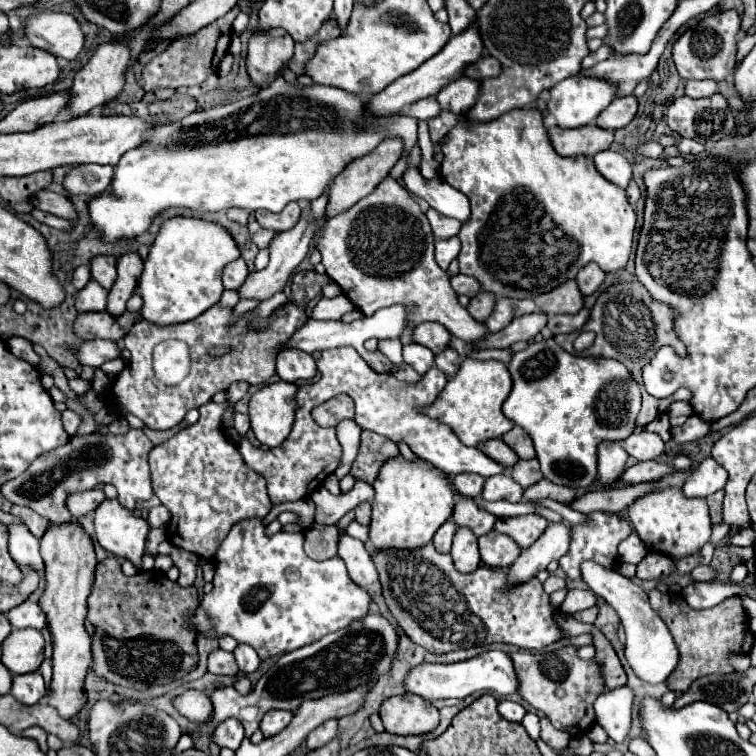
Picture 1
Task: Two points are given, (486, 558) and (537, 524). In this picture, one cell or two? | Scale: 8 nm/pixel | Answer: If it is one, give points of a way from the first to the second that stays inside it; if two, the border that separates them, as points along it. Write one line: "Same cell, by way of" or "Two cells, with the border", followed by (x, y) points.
Two cells, with the border (494, 529), (501, 532), (501, 534), (507, 534), (507, 536), (513, 538), (513, 540), (515, 540), (515, 542), (517, 542), (517, 544), (522, 549)

